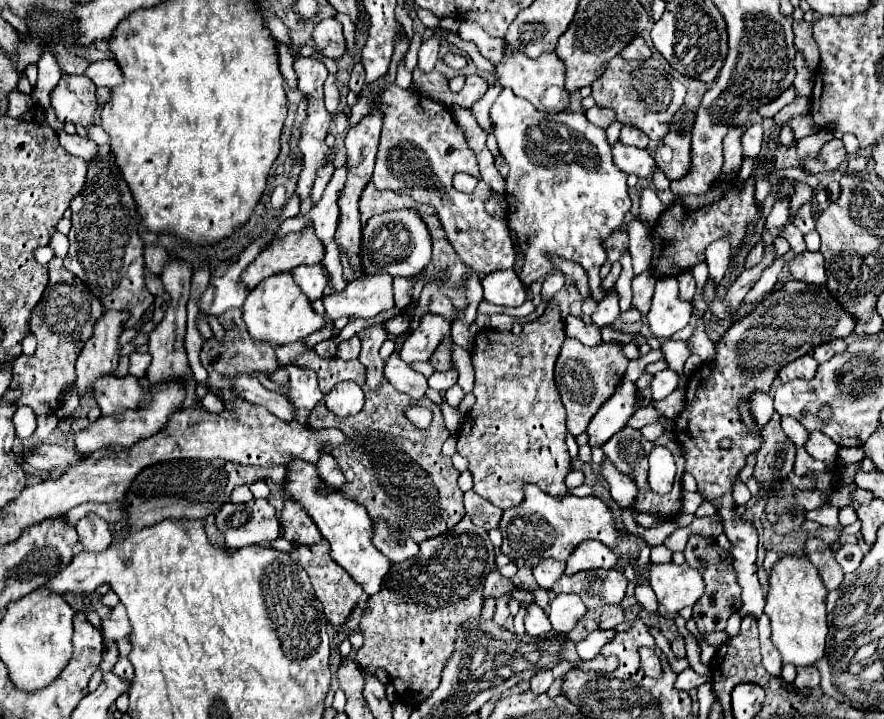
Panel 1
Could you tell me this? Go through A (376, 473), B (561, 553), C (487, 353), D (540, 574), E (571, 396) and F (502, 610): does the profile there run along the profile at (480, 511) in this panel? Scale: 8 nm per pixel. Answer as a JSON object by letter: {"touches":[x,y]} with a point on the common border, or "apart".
{"A":{"touches":[463,504]},"B":{"touches":[500,518]},"C":{"touches":[487,500]},"D":"apart","E":"apart","F":"apart"}

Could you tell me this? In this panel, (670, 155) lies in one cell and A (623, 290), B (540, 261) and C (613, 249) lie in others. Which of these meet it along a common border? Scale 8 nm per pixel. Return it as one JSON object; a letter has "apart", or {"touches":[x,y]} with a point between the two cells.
{"A":"apart","B":"apart","C":"apart"}

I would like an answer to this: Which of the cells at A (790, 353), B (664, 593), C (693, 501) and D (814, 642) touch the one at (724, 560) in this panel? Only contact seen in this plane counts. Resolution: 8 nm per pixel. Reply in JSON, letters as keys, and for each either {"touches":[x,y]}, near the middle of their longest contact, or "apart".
{"A":{"touches":[736,581]},"B":{"touches":[702,580]},"C":"apart","D":"apart"}

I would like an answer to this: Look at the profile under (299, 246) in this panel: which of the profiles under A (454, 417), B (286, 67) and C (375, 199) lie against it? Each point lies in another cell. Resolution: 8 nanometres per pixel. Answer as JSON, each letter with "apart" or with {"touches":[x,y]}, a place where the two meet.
{"A":"apart","B":"apart","C":"apart"}

